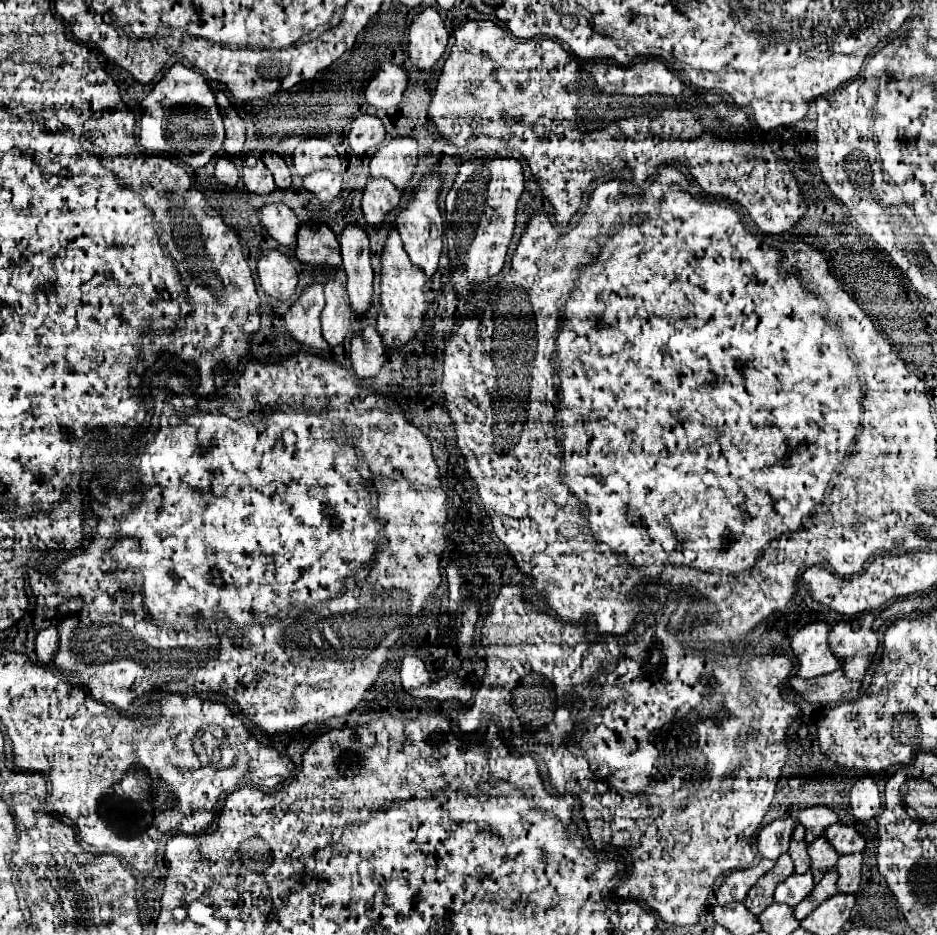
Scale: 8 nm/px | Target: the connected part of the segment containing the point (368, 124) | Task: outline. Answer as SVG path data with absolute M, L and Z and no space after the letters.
M359 116L351 122L349 130L349 146L351 146L351 156L363 158L371 146L377 146L383 142L387 136L383 122L377 116Z

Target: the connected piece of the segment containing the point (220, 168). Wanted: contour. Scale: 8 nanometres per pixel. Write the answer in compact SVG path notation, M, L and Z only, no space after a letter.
M219 158L217 164L215 164L215 178L217 178L223 186L235 188L235 186L237 186L237 180L239 180L239 172L237 172L235 164L233 164L229 158Z

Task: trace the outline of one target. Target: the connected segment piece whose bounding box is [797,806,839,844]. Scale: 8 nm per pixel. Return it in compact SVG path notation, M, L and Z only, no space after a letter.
M811 806L811 808L805 808L805 810L799 814L797 820L799 820L799 822L805 826L805 830L807 830L805 842L811 844L815 838L823 836L823 834L825 834L825 828L831 826L831 824L835 824L835 822L839 820L839 816L837 816L837 812L835 812L833 808L829 808L829 806Z

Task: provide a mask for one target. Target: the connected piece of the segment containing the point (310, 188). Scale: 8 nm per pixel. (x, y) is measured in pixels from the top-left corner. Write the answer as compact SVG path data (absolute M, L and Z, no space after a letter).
M325 170L325 172L315 172L303 178L303 188L313 196L317 196L323 204L329 204L339 196L341 182L343 182L341 174L333 174Z

